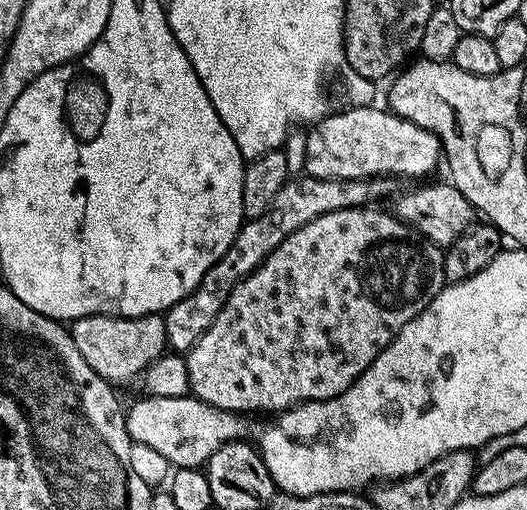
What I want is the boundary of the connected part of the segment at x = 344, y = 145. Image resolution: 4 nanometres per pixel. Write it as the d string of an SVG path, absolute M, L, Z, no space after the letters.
M373 104L370 106L352 106L344 110L341 114L336 112L329 113L328 117L321 118L319 122L315 123L307 131L308 139L306 140L306 164L304 165L304 174L310 178L333 178L334 180L354 180L355 178L383 178L385 176L395 176L397 179L403 180L403 178L416 178L412 180L420 180L423 174L428 174L436 165L441 165L442 162L442 151L440 148L440 141L436 139L431 132L426 128L418 128L418 124L414 124L410 120L405 118L399 118L398 115L392 113L387 108L381 108L379 105Z

